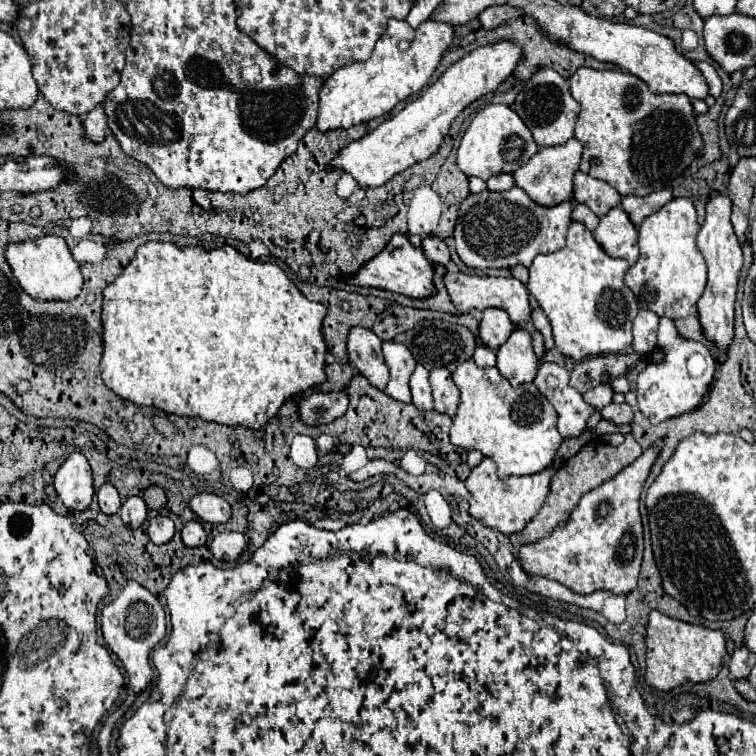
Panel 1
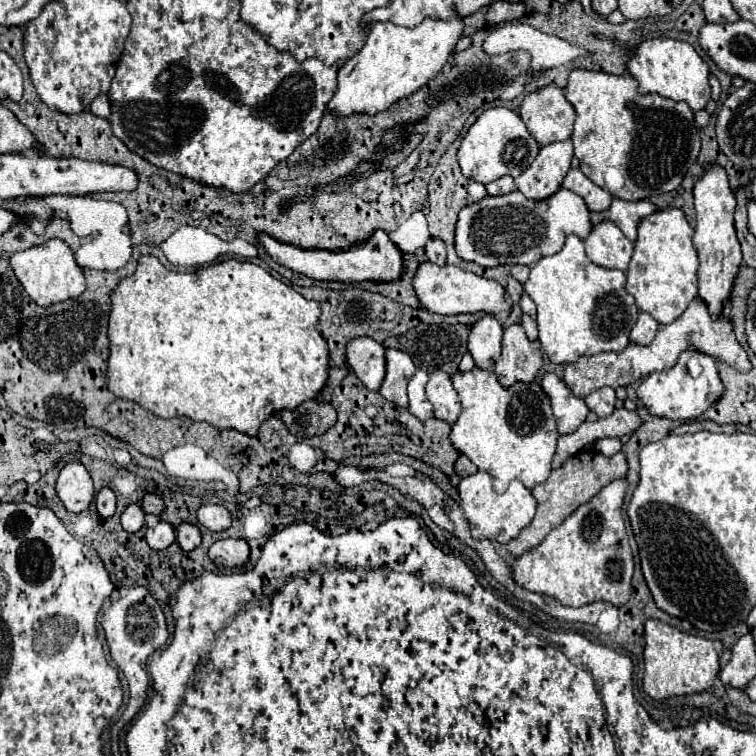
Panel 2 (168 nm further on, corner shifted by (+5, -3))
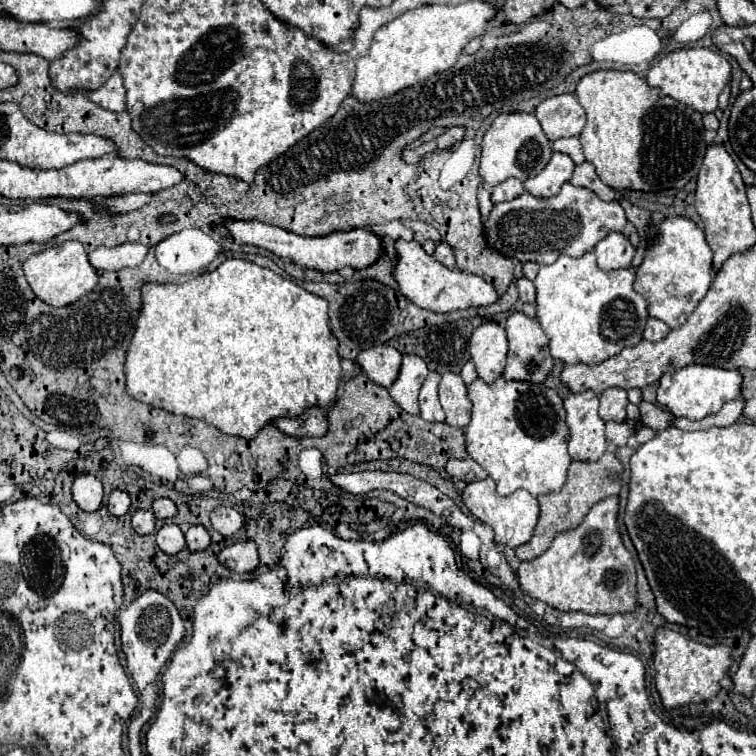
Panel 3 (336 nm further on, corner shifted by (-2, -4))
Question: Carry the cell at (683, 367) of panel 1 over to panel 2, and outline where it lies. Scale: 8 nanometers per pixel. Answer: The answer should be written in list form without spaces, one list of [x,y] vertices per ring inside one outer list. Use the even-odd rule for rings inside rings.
[[[683,351],[671,369],[647,375],[637,389],[639,399],[645,403],[651,415],[677,421],[697,419],[703,411],[715,405],[721,393],[723,383],[717,373],[717,361],[709,359],[709,355],[701,355],[699,351]]]

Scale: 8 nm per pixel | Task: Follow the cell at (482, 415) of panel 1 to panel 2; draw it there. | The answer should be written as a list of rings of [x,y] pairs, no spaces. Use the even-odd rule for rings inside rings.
[[[475,367],[467,373],[457,371],[453,375],[453,387],[459,393],[463,409],[451,429],[453,447],[469,457],[479,471],[485,471],[495,479],[493,489],[497,493],[507,491],[511,479],[521,479],[529,489],[547,481],[559,433],[549,397],[541,385],[533,381],[501,387],[491,369]]]

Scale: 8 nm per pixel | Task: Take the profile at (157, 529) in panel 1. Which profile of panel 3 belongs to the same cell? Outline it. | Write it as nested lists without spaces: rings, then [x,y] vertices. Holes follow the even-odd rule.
[[[164,524],[158,532],[156,532],[156,544],[162,552],[166,554],[178,554],[186,542],[184,542],[184,532],[180,530],[178,524]]]

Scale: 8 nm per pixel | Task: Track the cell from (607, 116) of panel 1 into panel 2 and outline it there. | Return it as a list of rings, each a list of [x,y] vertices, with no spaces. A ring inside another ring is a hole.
[[[573,69],[565,87],[565,95],[577,111],[571,141],[575,147],[575,157],[581,163],[581,171],[595,185],[609,191],[614,197],[625,201],[639,201],[673,191],[683,181],[687,165],[693,163],[699,155],[701,141],[689,105],[685,101],[665,99],[657,93],[645,97],[639,95],[637,81],[631,75],[611,75],[603,71]]]

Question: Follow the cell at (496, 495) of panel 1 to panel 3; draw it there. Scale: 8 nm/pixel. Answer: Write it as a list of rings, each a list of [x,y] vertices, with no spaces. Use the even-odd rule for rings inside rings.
[[[484,478],[480,482],[470,482],[464,492],[462,492],[462,500],[466,504],[466,508],[484,524],[488,524],[494,530],[494,540],[498,544],[516,548],[520,544],[526,544],[532,538],[538,514],[540,514],[540,506],[538,500],[528,492],[528,490],[516,490],[510,496],[502,498],[496,494],[496,482],[492,478]]]

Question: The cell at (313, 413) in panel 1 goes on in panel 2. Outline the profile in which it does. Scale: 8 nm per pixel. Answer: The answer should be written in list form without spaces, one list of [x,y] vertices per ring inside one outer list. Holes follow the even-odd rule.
[[[309,399],[303,401],[293,411],[281,411],[279,419],[293,435],[307,439],[307,437],[323,435],[329,427],[333,427],[333,423],[337,421],[337,413],[329,403],[323,403],[319,399]]]

